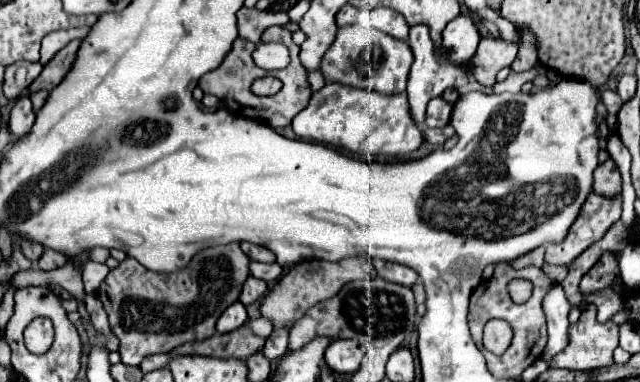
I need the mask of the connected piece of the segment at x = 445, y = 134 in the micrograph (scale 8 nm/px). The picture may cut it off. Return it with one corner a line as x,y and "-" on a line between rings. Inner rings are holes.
447,124
447,126
443,126
443,128
425,128
423,134
425,134
425,140
427,140
427,142
441,146
449,136
455,134
455,130
453,130
451,124

